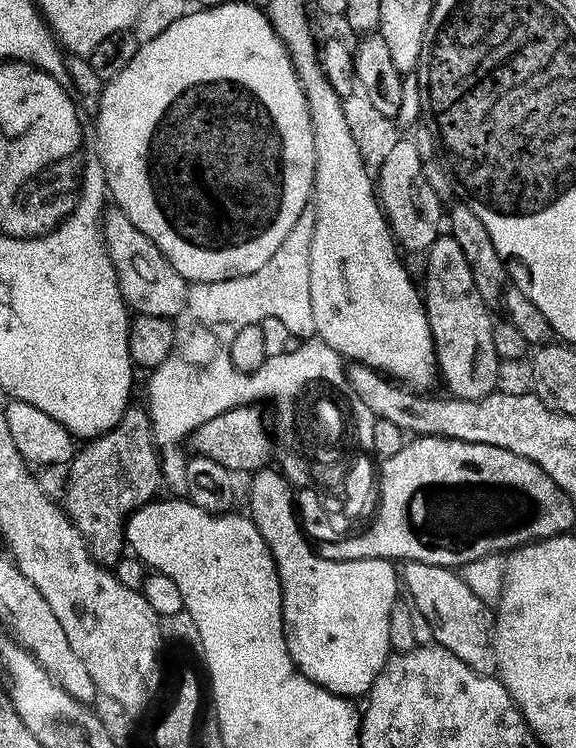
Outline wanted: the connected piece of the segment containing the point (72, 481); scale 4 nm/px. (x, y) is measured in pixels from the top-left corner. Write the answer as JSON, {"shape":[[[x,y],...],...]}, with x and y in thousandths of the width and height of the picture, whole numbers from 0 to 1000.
{"shape":[[[255,556],[250,561],[210,561],[189,578],[155,587],[144,596],[148,599],[141,598],[116,622],[118,648],[111,652],[108,678],[142,714],[160,747],[175,757],[198,757],[219,738],[215,703],[222,691],[250,674],[273,667],[283,654],[280,612],[274,590],[264,576],[264,560]]]}

